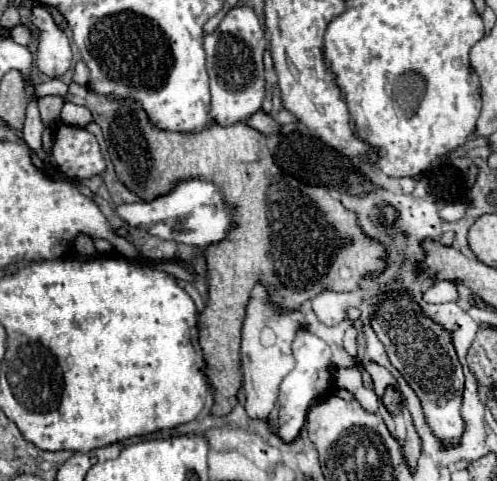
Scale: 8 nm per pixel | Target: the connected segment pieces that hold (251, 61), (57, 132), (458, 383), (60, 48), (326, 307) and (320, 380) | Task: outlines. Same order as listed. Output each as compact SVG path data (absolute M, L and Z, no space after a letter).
M234 6L226 12L222 22L212 34L204 36L206 70L210 76L210 116L222 124L230 126L234 122L250 118L262 108L264 100L264 66L262 56L266 50L264 28L250 6Z
M56 122L52 126L52 160L62 174L74 180L88 180L106 170L106 160L92 132L72 124Z
M408 296L398 300L384 302L372 318L372 326L386 346L388 358L396 370L408 380L414 392L422 400L422 408L432 432L446 444L452 444L462 434L462 418L460 418L460 402L464 390L464 374L462 366L456 358L456 350L450 342L450 334L426 318L420 308L410 302Z
M34 6L30 20L38 28L38 48L36 48L38 70L50 78L66 74L72 64L70 40L54 24L50 12L44 6Z
M322 290L318 296L310 300L314 314L318 320L326 326L338 326L346 316L348 308L358 308L362 298L358 298L352 292L334 292L334 290Z
M298 332L294 344L294 358L296 358L296 366L294 370L282 380L280 384L280 394L278 394L278 406L280 406L280 428L278 428L278 436L284 442L292 442L298 432L302 430L304 422L306 422L306 412L308 406L322 396L328 386L330 386L330 376L332 376L332 352L330 346L320 340L318 336L314 336L312 332Z

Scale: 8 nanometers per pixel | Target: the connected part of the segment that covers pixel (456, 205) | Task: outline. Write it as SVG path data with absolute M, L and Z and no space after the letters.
M459 200L448 204L446 203L446 206L438 214L440 214L442 220L456 222L456 220L460 220L464 216L464 210L466 210L466 202Z

